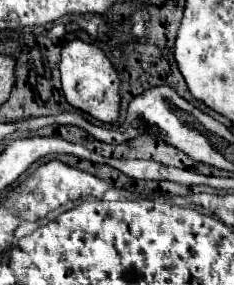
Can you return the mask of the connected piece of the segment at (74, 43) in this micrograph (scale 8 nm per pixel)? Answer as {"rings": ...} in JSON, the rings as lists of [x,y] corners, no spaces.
{"rings":[[[71,40],[69,44],[62,46],[59,71],[63,94],[73,108],[79,108],[81,112],[101,122],[113,122],[117,118],[119,100],[121,100],[119,76],[111,66],[111,62],[105,58],[101,48],[81,40]]]}

